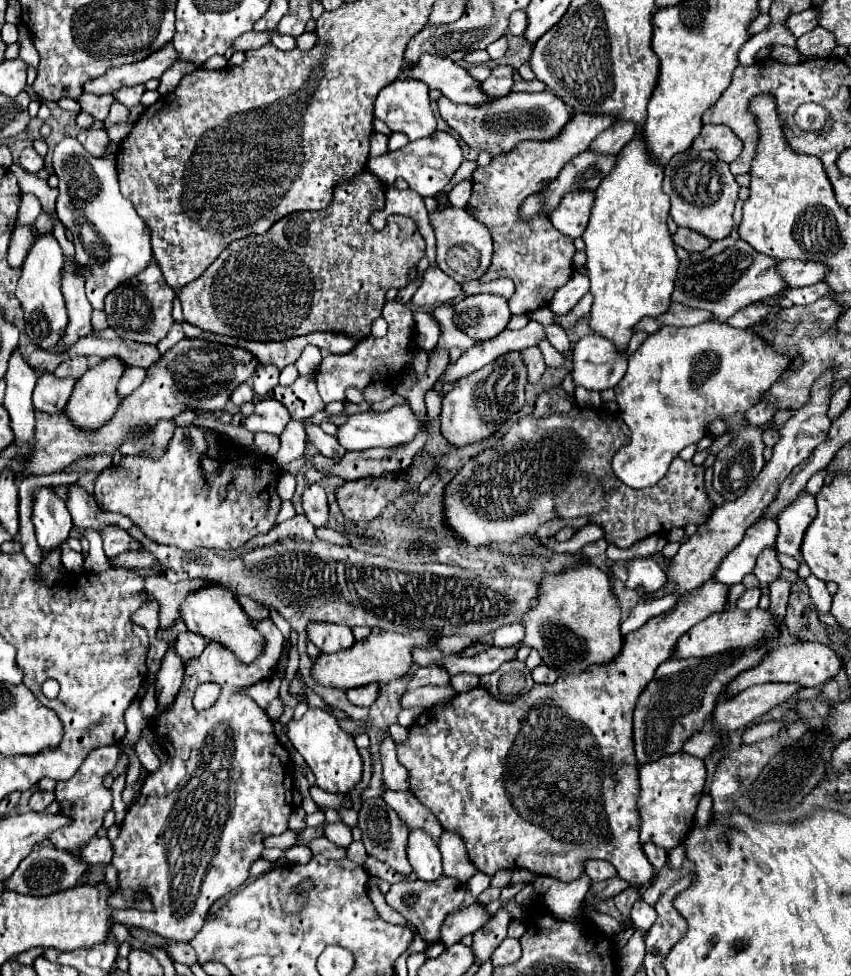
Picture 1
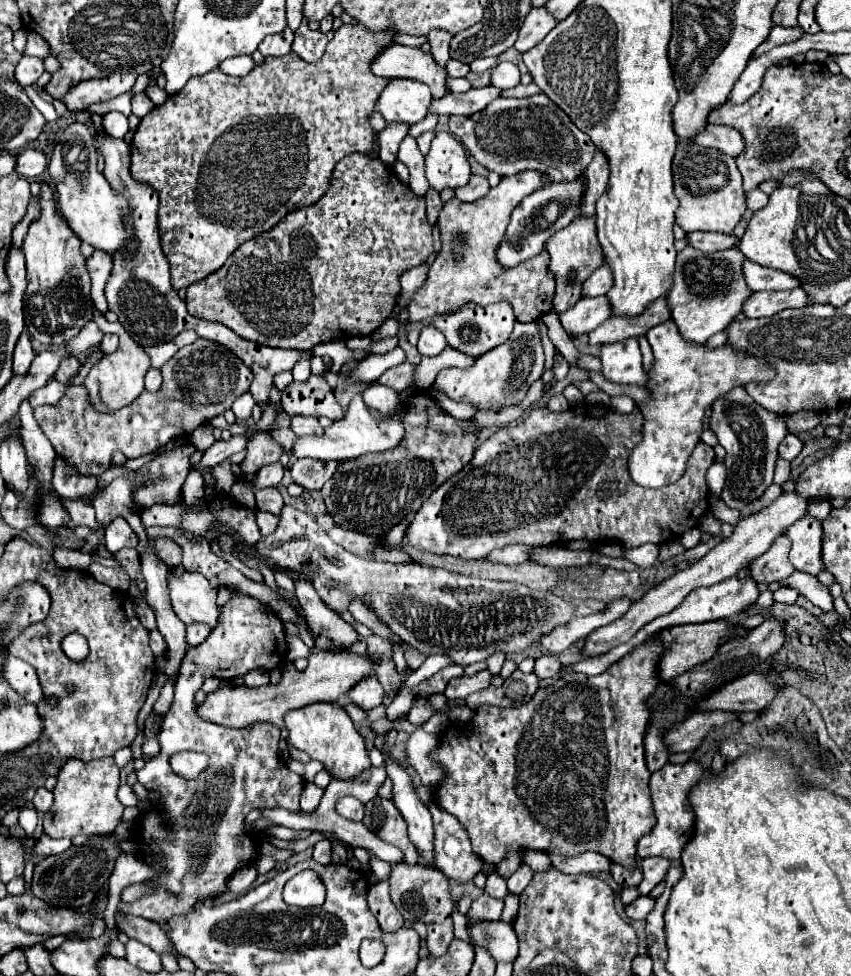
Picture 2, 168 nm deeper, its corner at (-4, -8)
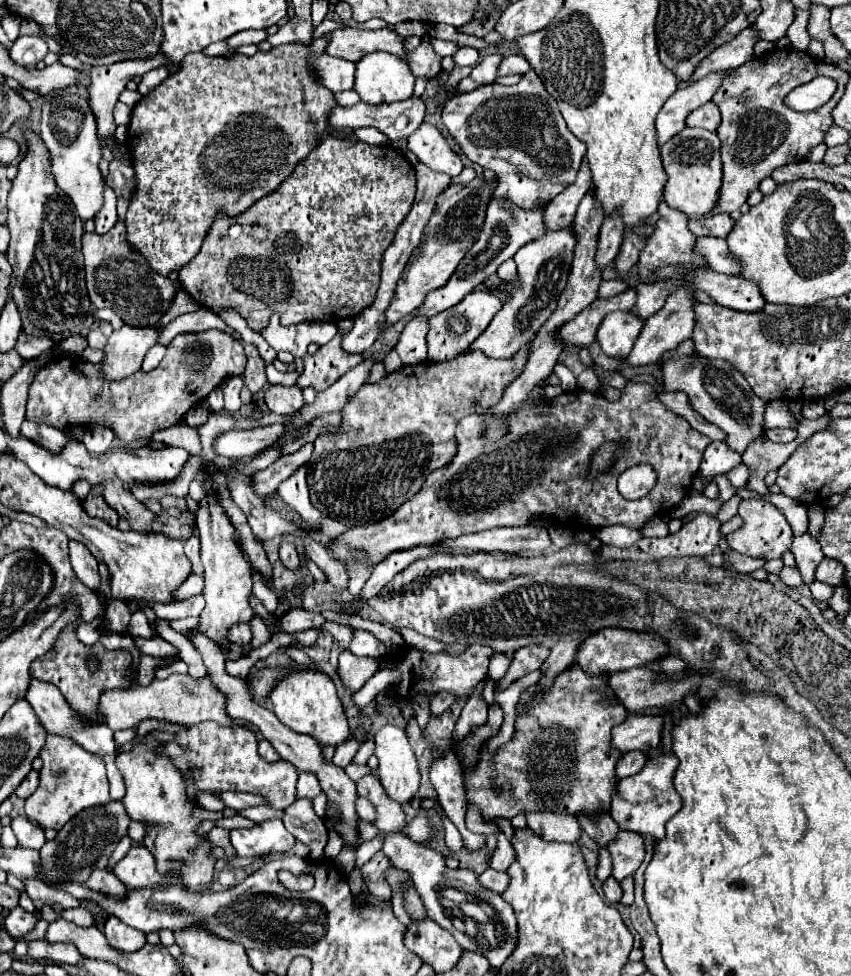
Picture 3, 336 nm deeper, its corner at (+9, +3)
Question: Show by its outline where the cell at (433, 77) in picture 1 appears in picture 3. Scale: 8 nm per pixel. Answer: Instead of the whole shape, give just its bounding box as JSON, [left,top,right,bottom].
[326,27,406,63]

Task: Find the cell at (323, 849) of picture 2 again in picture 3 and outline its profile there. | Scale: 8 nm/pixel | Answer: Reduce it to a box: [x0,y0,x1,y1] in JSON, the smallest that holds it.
[282,799,328,861]

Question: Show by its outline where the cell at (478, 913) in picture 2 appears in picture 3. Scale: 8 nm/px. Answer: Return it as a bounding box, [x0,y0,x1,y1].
[480,869,508,893]

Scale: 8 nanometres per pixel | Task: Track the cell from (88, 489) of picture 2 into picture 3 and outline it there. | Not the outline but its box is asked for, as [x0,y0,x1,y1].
[22,421,66,453]

